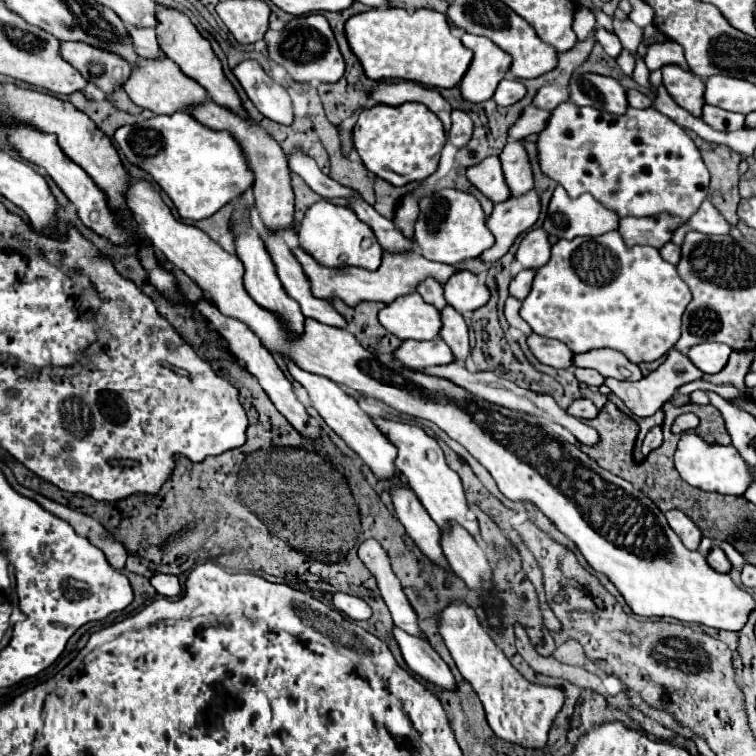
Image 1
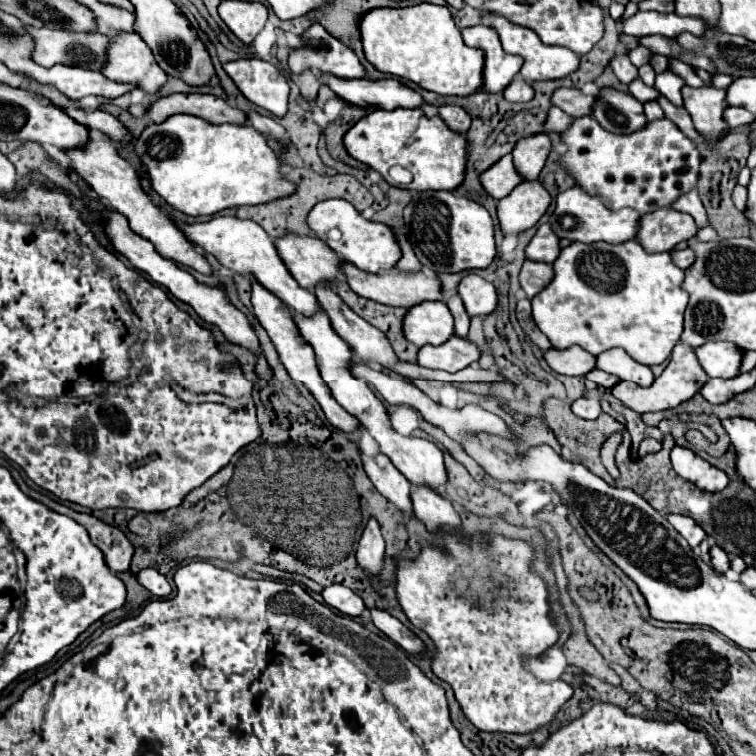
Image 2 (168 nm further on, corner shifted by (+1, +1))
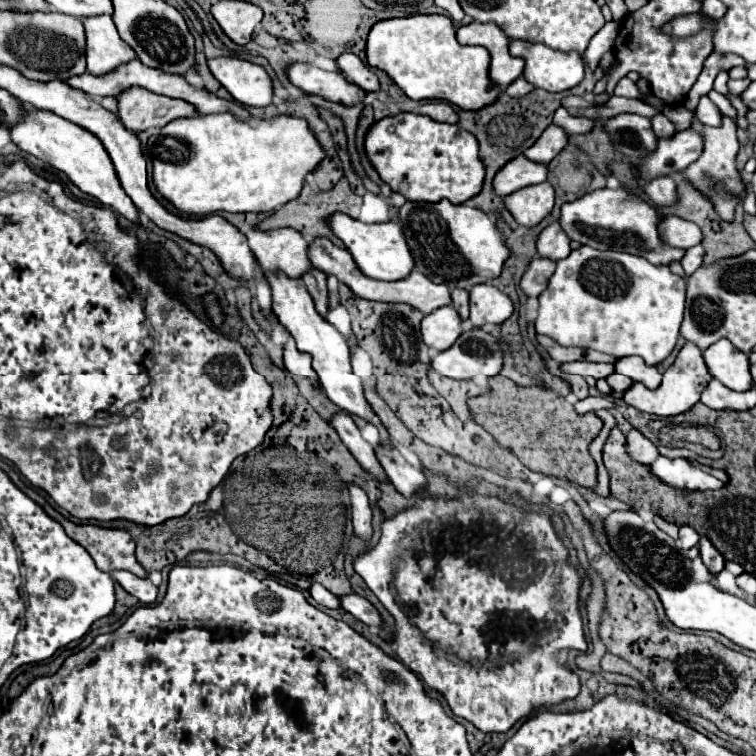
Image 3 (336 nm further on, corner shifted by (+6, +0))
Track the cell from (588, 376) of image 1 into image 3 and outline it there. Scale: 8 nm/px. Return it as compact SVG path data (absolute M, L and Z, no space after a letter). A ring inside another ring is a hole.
M618 373L610 375L606 381L612 385L614 393L618 393L618 395L622 395L624 391L628 391L628 389L632 387L632 383L634 383L630 377L626 377L626 375L618 375Z

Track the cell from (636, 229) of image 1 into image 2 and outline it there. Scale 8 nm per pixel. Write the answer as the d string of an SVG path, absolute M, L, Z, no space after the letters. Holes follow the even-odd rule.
M659 208L639 218L635 240L647 248L647 252L669 252L695 234L697 228L693 216L673 208Z

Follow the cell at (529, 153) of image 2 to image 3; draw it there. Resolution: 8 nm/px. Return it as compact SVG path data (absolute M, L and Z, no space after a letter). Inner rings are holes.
M552 123L524 155L530 157L532 161L538 161L538 163L550 163L566 145L568 145L566 131Z

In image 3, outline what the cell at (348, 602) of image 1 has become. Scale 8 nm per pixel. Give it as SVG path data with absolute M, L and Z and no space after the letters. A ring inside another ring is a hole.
M312 583L310 589L308 589L308 593L310 593L312 599L314 599L318 605L322 605L322 607L328 607L328 609L338 609L338 607L340 607L338 597L332 595L332 593L330 593L326 587L322 587L320 583Z

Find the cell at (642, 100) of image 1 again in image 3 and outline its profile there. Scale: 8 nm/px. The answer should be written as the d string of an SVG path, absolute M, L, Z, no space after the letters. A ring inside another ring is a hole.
M658 113L658 117L652 117L652 127L654 127L654 133L656 133L658 137L662 137L662 139L666 139L668 135L672 137L672 135L676 133L674 125L672 125L662 113Z

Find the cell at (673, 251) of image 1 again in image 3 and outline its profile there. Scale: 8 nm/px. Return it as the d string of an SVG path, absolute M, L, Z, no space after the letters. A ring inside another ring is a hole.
M696 245L696 247L690 247L688 251L686 251L686 257L682 259L682 267L684 267L684 271L686 271L686 275L690 275L690 273L694 273L700 265L702 265L702 259L704 259L704 247L702 245Z

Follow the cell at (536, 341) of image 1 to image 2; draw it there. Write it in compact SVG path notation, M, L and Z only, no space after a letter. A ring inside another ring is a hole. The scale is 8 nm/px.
M571 346L567 350L549 348L543 352L543 356L551 370L567 376L585 376L589 370L595 368L595 356L587 354L579 346Z

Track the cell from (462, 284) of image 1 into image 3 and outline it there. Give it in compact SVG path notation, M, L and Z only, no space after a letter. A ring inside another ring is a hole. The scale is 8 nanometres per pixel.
M476 285L470 291L470 321L474 327L484 327L486 323L502 325L512 313L512 299L494 285Z

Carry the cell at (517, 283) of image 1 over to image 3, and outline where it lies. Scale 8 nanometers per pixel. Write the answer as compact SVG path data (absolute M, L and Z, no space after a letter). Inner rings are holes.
M536 257L530 267L526 269L522 281L520 281L520 289L528 295L528 297L538 297L546 285L548 285L548 279L552 277L556 269L556 263L552 259L542 259L542 257Z

